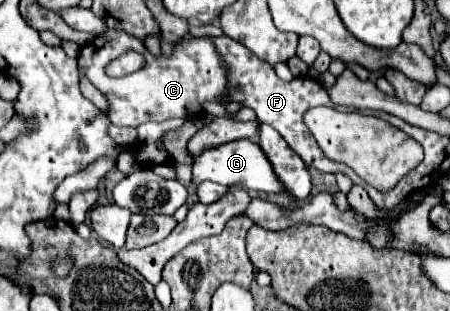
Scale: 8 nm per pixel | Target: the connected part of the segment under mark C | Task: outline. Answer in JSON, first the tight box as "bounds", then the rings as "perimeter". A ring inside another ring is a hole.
{"bounds":[77,28,228,128],"perimeter":[[[110,28],[106,30],[106,36],[98,36],[90,44],[80,48],[77,62],[78,67],[84,69],[88,80],[108,98],[108,116],[110,122],[116,126],[138,128],[140,124],[150,120],[164,122],[170,118],[194,118],[204,114],[204,102],[226,102],[228,98],[228,66],[208,36],[182,38],[178,44],[174,44],[170,56],[154,56],[136,36],[126,36],[126,32]],[[126,50],[142,52],[142,56],[146,58],[146,66],[124,78],[104,76],[102,64],[118,58]]]}

